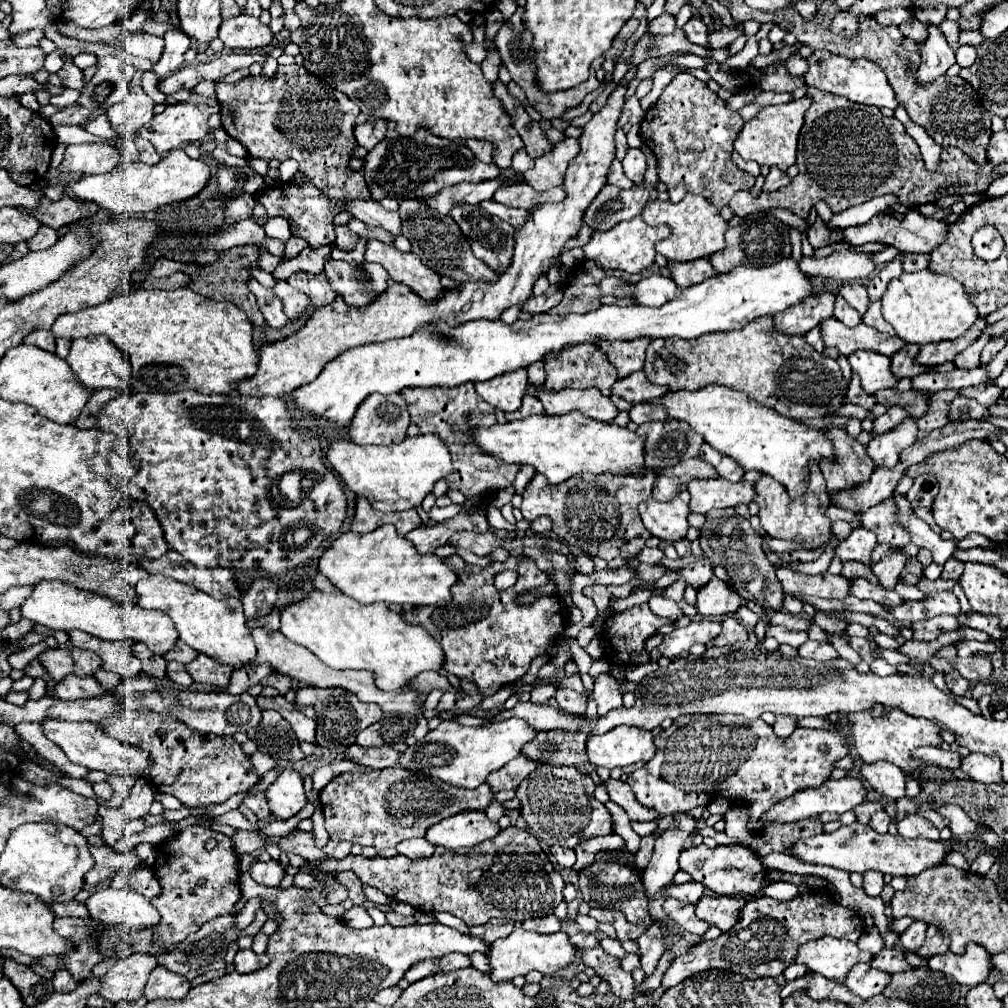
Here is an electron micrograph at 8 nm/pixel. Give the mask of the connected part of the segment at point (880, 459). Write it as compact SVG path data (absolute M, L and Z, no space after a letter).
M907 418L895 430L873 438L867 444L867 456L871 456L875 468L877 466L893 468L897 464L897 460L899 460L901 450L905 450L907 446L915 444L915 440L917 440L917 424L915 424L915 418Z

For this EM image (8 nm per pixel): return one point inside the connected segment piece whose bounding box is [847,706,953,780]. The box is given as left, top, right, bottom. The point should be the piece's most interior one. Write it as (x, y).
(878, 734)

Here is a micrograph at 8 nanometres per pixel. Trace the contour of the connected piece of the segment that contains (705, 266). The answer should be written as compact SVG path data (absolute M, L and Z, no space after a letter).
M703 258L703 260L691 260L687 264L669 262L667 264L667 270L671 272L671 278L679 284L679 288L695 286L701 280L707 280L707 278L711 278L715 274L707 258Z

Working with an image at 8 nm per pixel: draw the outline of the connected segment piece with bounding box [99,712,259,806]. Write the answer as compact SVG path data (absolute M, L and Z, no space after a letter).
M117 712L115 716L107 716L99 726L111 738L143 748L143 752L151 754L151 772L147 772L147 782L155 782L157 792L173 794L187 806L219 804L233 794L247 792L259 782L251 756L243 752L241 744L233 736L203 736L191 732L191 728L181 720L175 720L175 716L155 712Z

